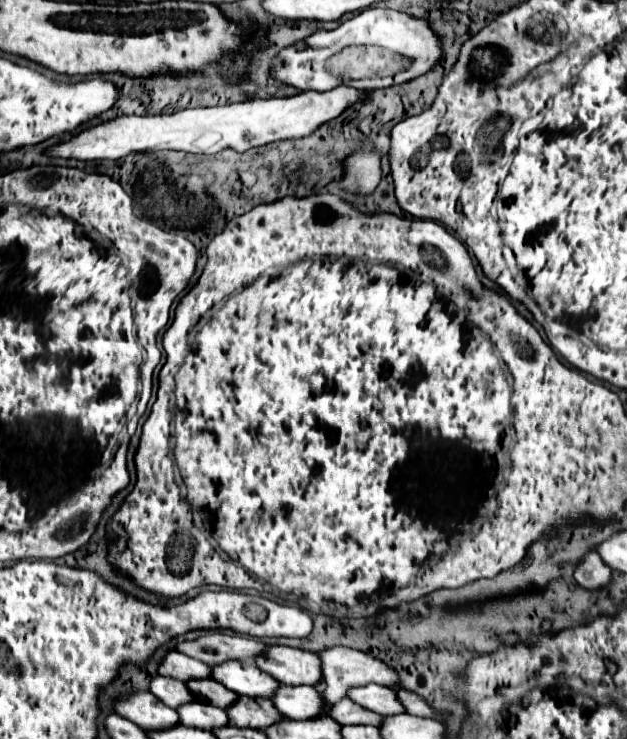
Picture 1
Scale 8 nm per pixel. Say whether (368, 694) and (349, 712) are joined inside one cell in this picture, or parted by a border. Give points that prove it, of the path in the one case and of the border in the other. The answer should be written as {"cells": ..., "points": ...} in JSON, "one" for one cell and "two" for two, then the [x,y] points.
{"cells":"two","points":[[345,698],[350,699],[350,702],[356,703],[358,706],[364,707],[366,710],[373,711],[373,713],[378,713],[382,716]]}

